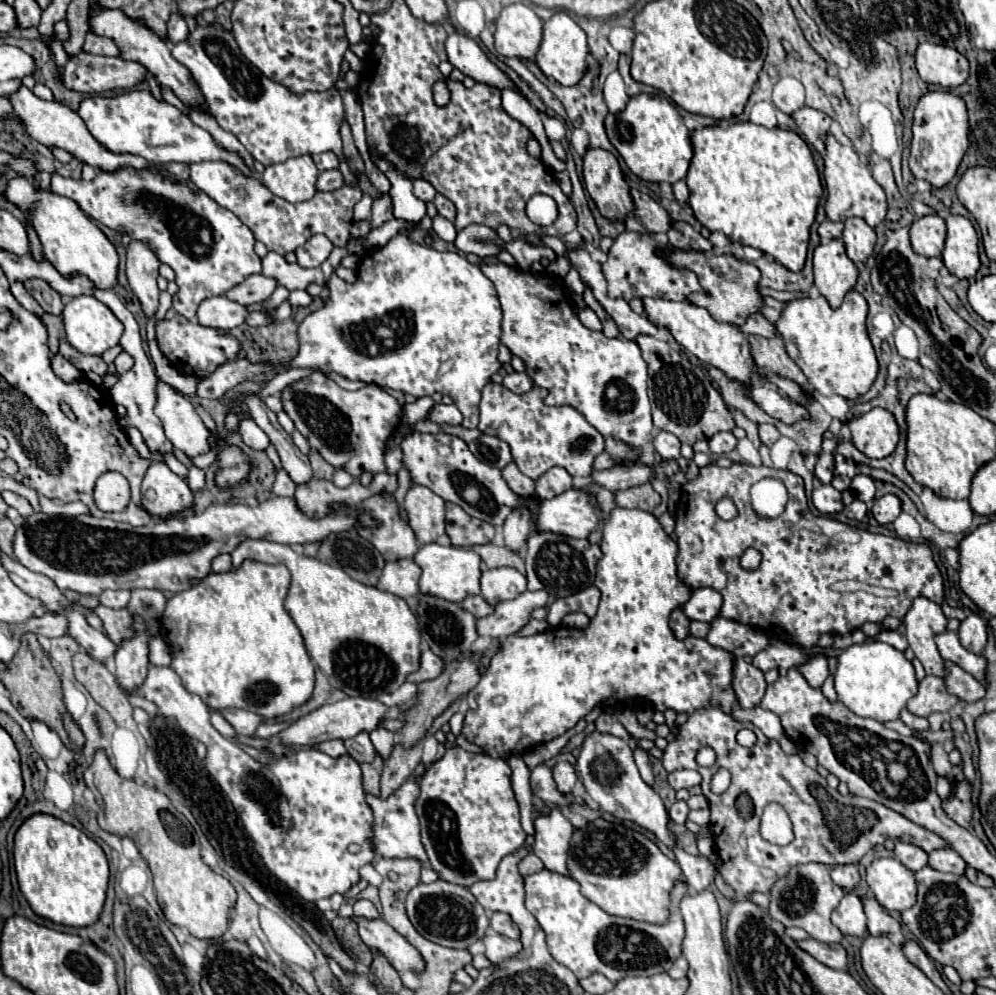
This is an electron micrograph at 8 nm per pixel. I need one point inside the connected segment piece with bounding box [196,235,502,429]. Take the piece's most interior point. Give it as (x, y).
(418, 320)

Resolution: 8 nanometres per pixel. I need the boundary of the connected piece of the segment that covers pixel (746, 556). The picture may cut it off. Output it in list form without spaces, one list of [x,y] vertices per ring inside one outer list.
[[[754,548],[747,549],[740,559],[741,566],[746,570],[755,570],[761,561],[761,554]]]

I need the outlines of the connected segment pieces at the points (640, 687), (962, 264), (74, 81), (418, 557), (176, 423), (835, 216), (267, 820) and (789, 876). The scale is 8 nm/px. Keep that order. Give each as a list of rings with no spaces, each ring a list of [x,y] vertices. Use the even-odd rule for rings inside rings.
[[[616,507],[610,513],[610,521],[604,523],[600,547],[602,559],[598,561],[594,585],[600,589],[602,597],[598,613],[590,619],[590,625],[586,629],[552,627],[530,637],[506,637],[494,653],[488,669],[482,673],[478,685],[466,695],[468,711],[462,737],[478,745],[486,755],[500,759],[522,755],[526,749],[564,735],[594,707],[608,699],[626,699],[626,707],[632,707],[634,699],[636,709],[650,705],[654,711],[664,713],[666,709],[672,709],[686,715],[692,715],[702,707],[716,707],[728,715],[738,709],[738,699],[732,689],[736,657],[700,637],[688,635],[686,639],[676,639],[670,629],[670,613],[680,601],[690,599],[692,589],[678,577],[678,545],[664,533],[658,519],[640,509]]]
[[[950,215],[946,219],[948,235],[942,251],[944,265],[958,279],[972,279],[980,267],[978,259],[978,235],[970,219],[962,215]]]
[[[78,53],[64,67],[66,87],[80,93],[104,93],[112,89],[132,89],[146,77],[146,67],[122,61],[120,57]]]
[[[428,543],[418,549],[418,553],[414,555],[414,561],[422,569],[420,593],[434,593],[436,597],[442,597],[454,603],[462,603],[470,595],[480,595],[480,575],[482,575],[480,557],[472,549]]]
[[[158,381],[156,415],[162,419],[166,437],[176,449],[184,451],[188,457],[208,451],[210,431],[198,417],[194,405],[190,403],[190,399],[162,381]]]
[[[832,135],[826,139],[826,155],[824,155],[824,181],[826,181],[826,215],[830,221],[846,221],[848,217],[862,217],[870,227],[878,227],[886,213],[888,203],[884,189],[872,177],[868,165],[858,157],[852,147],[840,145]]]
[[[148,667],[148,677],[140,689],[140,695],[156,703],[160,713],[174,719],[178,727],[192,739],[206,745],[206,769],[230,797],[238,817],[242,819],[246,831],[254,841],[256,853],[262,857],[264,865],[272,875],[284,881],[292,891],[296,891],[306,901],[316,901],[320,897],[330,897],[334,893],[348,893],[360,881],[360,869],[374,861],[374,813],[366,803],[366,793],[362,785],[362,769],[350,757],[342,755],[332,759],[316,749],[300,749],[294,755],[286,755],[274,765],[262,765],[246,755],[238,745],[222,737],[210,723],[210,707],[198,697],[184,689],[178,675],[170,667]],[[358,843],[360,853],[350,853],[348,845]]]
[[[806,863],[790,867],[790,871],[780,877],[768,891],[770,907],[768,913],[774,921],[782,925],[802,927],[812,939],[822,943],[840,943],[842,931],[830,921],[830,913],[846,895],[846,889],[836,885],[828,873],[828,867],[822,863]]]

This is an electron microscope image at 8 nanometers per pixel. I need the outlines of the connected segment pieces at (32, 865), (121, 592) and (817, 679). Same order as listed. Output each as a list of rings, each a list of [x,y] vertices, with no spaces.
[[[48,813],[30,815],[14,835],[14,865],[20,891],[36,915],[66,927],[96,923],[110,873],[102,847],[82,829]]]
[[[116,589],[116,591],[104,591],[100,593],[100,603],[112,609],[122,609],[130,601],[130,591],[128,589]]]
[[[808,657],[806,663],[796,667],[802,677],[812,685],[812,687],[822,687],[822,683],[828,679],[828,659],[826,657]]]

